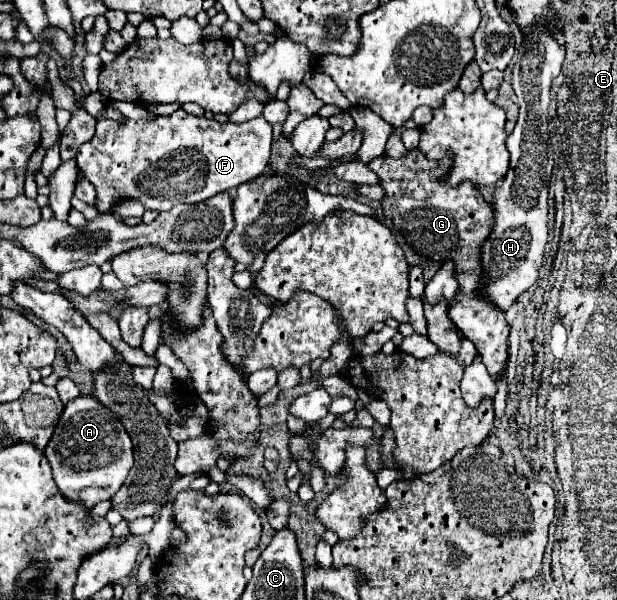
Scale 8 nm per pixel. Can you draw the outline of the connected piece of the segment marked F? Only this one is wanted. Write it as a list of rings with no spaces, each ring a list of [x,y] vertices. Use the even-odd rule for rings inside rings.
[[[178,109],[168,117],[156,119],[100,119],[96,125],[96,133],[90,141],[78,147],[76,163],[80,173],[96,187],[94,207],[98,213],[114,213],[114,205],[124,199],[136,199],[144,205],[144,209],[154,209],[158,213],[172,209],[178,203],[200,203],[216,193],[236,189],[238,185],[256,179],[268,167],[272,145],[272,125],[264,121],[264,117],[250,119],[246,123],[218,123],[214,119],[196,117]]]

